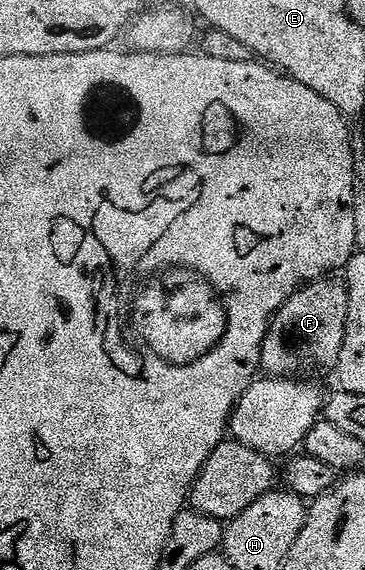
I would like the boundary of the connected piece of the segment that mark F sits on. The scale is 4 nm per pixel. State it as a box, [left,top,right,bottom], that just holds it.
[261,276,348,380]

